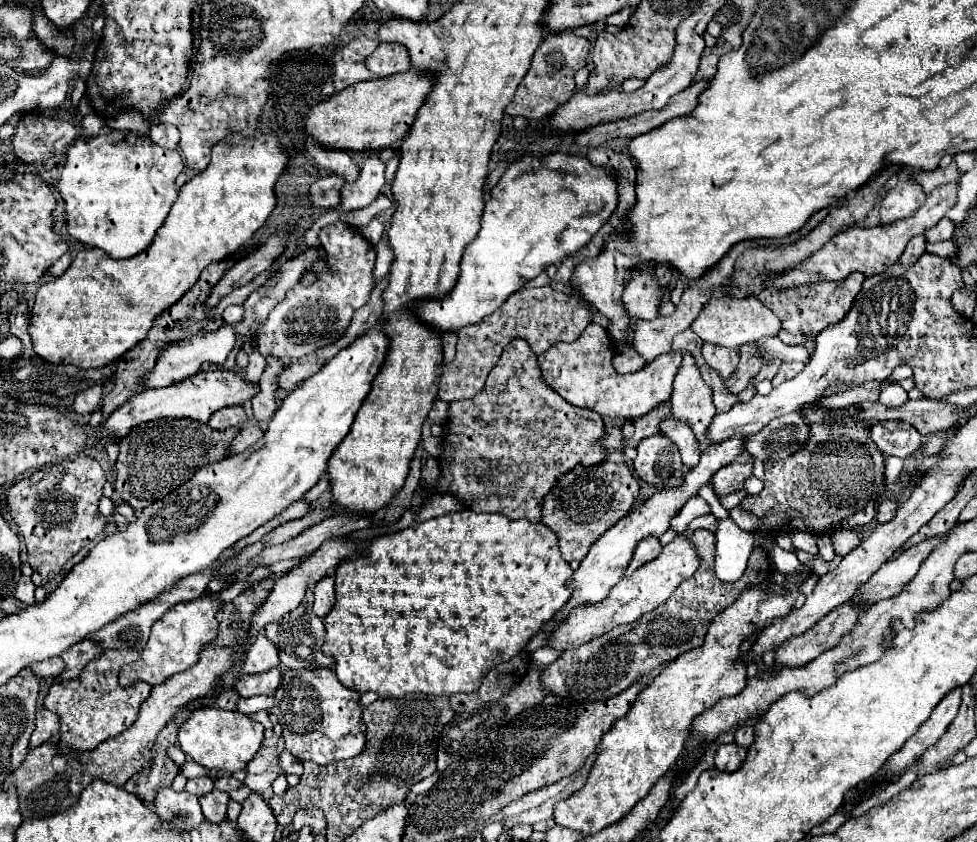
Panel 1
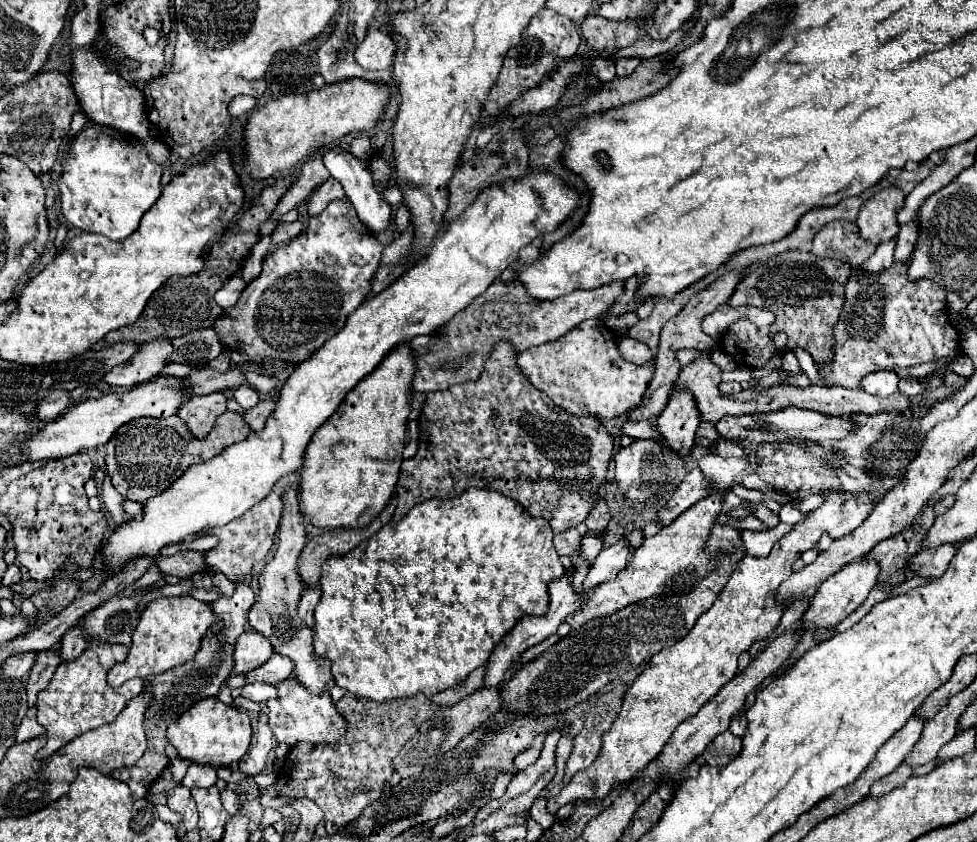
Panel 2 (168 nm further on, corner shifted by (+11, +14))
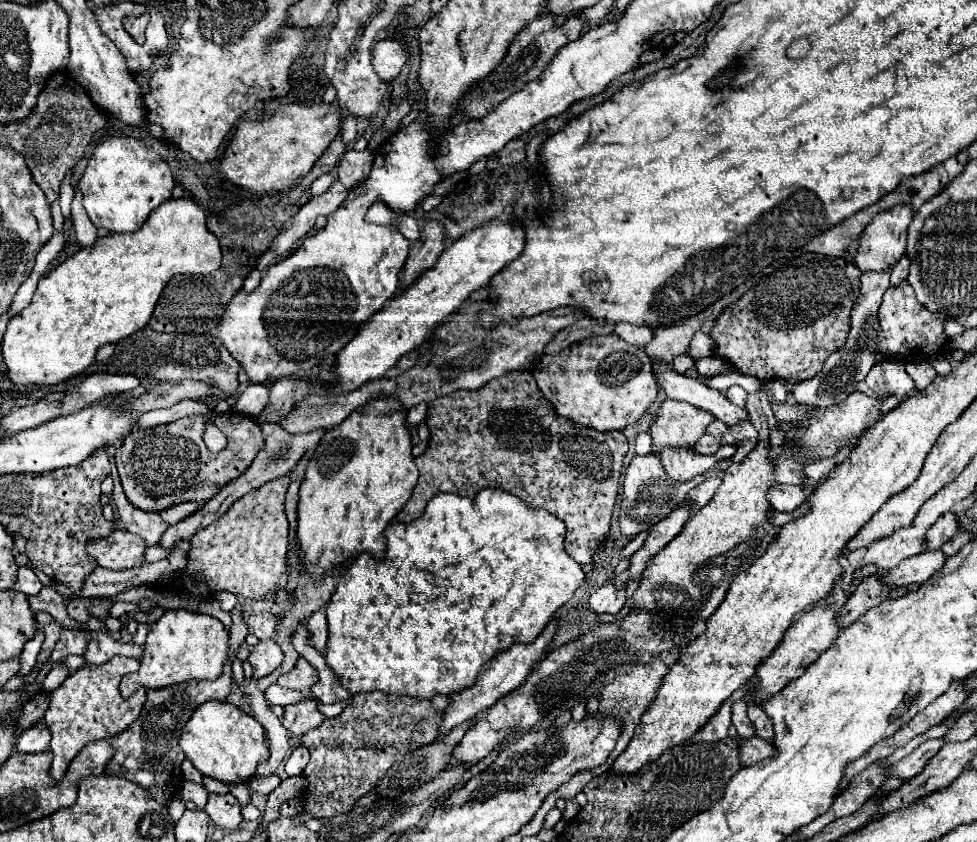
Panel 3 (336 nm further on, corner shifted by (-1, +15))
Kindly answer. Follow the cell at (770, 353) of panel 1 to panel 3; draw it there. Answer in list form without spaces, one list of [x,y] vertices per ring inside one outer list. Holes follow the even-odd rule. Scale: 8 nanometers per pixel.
[[[883,360],[879,362],[867,378],[859,384],[859,392],[871,398],[889,398],[889,396],[907,396],[915,390],[915,382],[905,372],[905,364]]]

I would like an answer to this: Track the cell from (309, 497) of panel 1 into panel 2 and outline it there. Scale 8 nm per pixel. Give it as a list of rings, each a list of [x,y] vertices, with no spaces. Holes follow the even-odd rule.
[[[291,473],[291,475],[283,477],[283,481],[279,481],[279,485],[275,485],[275,489],[271,491],[271,497],[259,501],[259,505],[255,505],[255,509],[251,509],[251,513],[245,513],[243,517],[239,517],[239,521],[231,521],[231,523],[223,525],[223,529],[209,529],[207,531],[209,535],[219,537],[219,545],[205,555],[207,565],[215,571],[225,573],[225,577],[231,581],[239,581],[245,575],[249,575],[253,565],[257,561],[263,561],[273,545],[273,535],[279,527],[279,519],[281,519],[283,505],[285,505],[283,495],[289,487],[293,487],[299,493],[299,489],[301,489],[301,475],[299,473]]]

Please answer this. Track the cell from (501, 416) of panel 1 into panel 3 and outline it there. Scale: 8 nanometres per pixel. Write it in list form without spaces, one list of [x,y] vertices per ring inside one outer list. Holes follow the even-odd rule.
[[[509,372],[501,378],[495,378],[491,382],[487,382],[483,388],[479,388],[477,392],[469,390],[469,392],[453,392],[453,394],[447,394],[447,396],[441,396],[433,402],[427,404],[427,426],[429,426],[429,432],[431,432],[431,440],[427,444],[427,450],[415,458],[415,464],[419,468],[419,482],[409,498],[409,502],[403,506],[403,510],[397,514],[397,522],[403,522],[403,524],[409,524],[413,520],[417,520],[427,502],[437,496],[439,492],[451,492],[451,494],[459,494],[459,496],[467,496],[467,498],[475,498],[479,490],[483,488],[497,488],[497,490],[503,490],[503,492],[509,492],[509,494],[515,494],[517,498],[521,498],[529,508],[545,508],[547,512],[551,512],[553,516],[557,516],[559,520],[565,522],[567,526],[567,536],[565,536],[565,552],[579,564],[591,564],[593,562],[593,554],[601,548],[601,544],[605,542],[607,538],[607,532],[609,532],[609,522],[611,522],[611,512],[613,512],[613,506],[615,506],[615,498],[617,498],[617,486],[619,486],[619,474],[621,474],[621,466],[623,466],[623,458],[627,454],[627,438],[623,436],[623,432],[595,432],[591,430],[591,434],[577,434],[579,426],[577,424],[571,424],[571,420],[567,418],[561,418],[553,404],[547,402],[547,398],[539,392],[537,384],[535,384],[535,378],[531,372]]]

